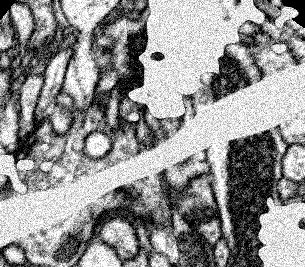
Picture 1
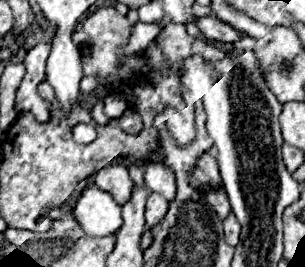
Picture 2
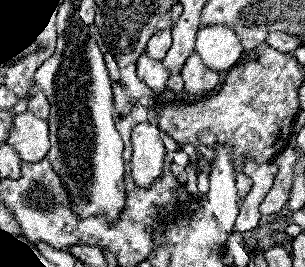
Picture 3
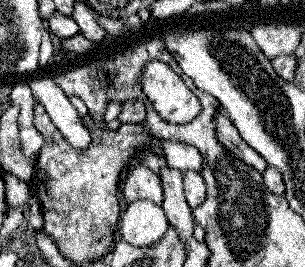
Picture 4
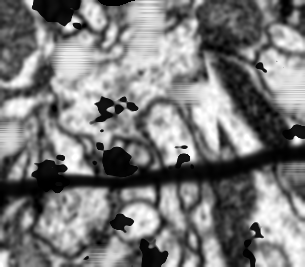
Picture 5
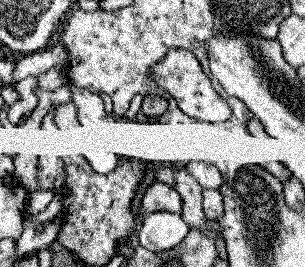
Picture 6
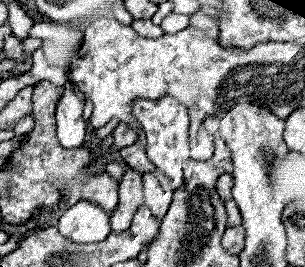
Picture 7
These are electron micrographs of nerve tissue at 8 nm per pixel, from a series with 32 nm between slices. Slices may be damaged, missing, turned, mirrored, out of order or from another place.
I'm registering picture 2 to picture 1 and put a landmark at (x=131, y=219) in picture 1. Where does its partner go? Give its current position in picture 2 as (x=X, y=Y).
(x=126, y=168)

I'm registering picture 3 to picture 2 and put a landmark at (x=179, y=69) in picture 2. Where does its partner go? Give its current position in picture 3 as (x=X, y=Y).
(x=127, y=219)

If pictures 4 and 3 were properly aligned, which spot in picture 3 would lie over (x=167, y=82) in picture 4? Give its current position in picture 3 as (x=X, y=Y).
(x=142, y=165)

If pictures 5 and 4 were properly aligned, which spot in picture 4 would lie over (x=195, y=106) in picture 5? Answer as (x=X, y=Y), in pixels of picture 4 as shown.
(x=188, y=64)

